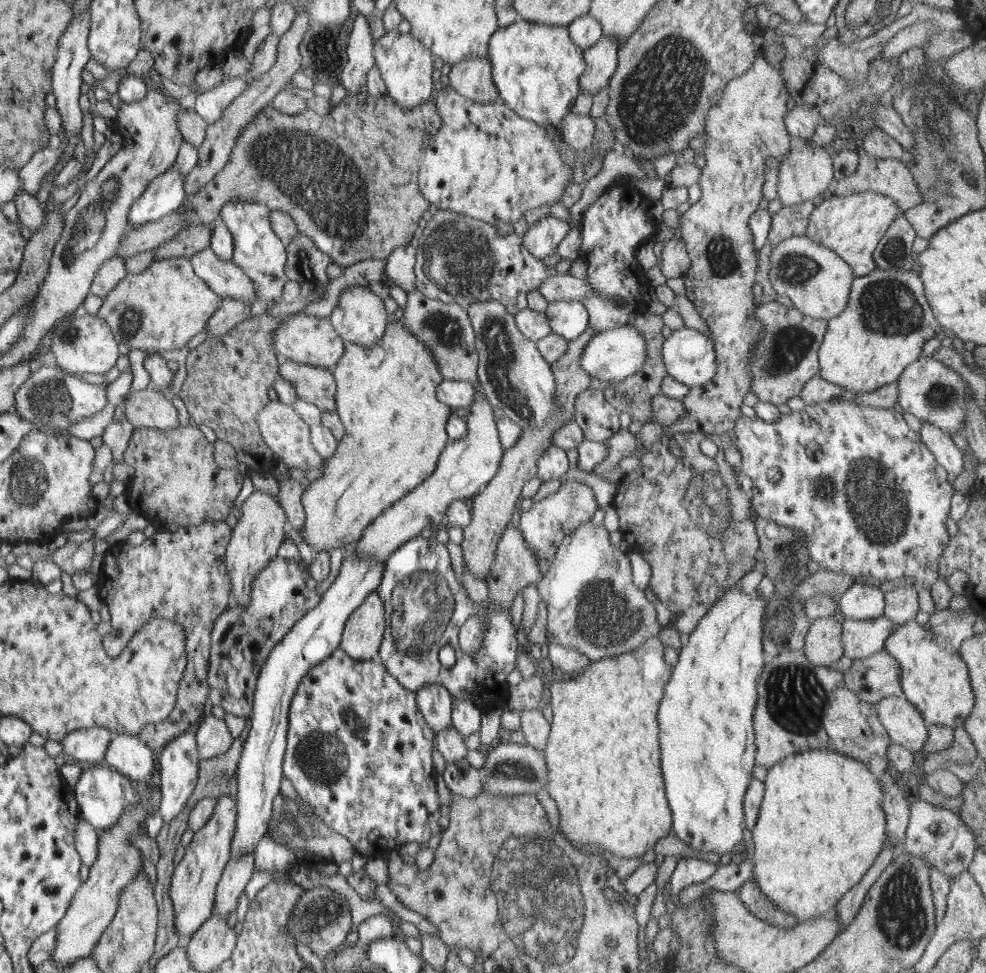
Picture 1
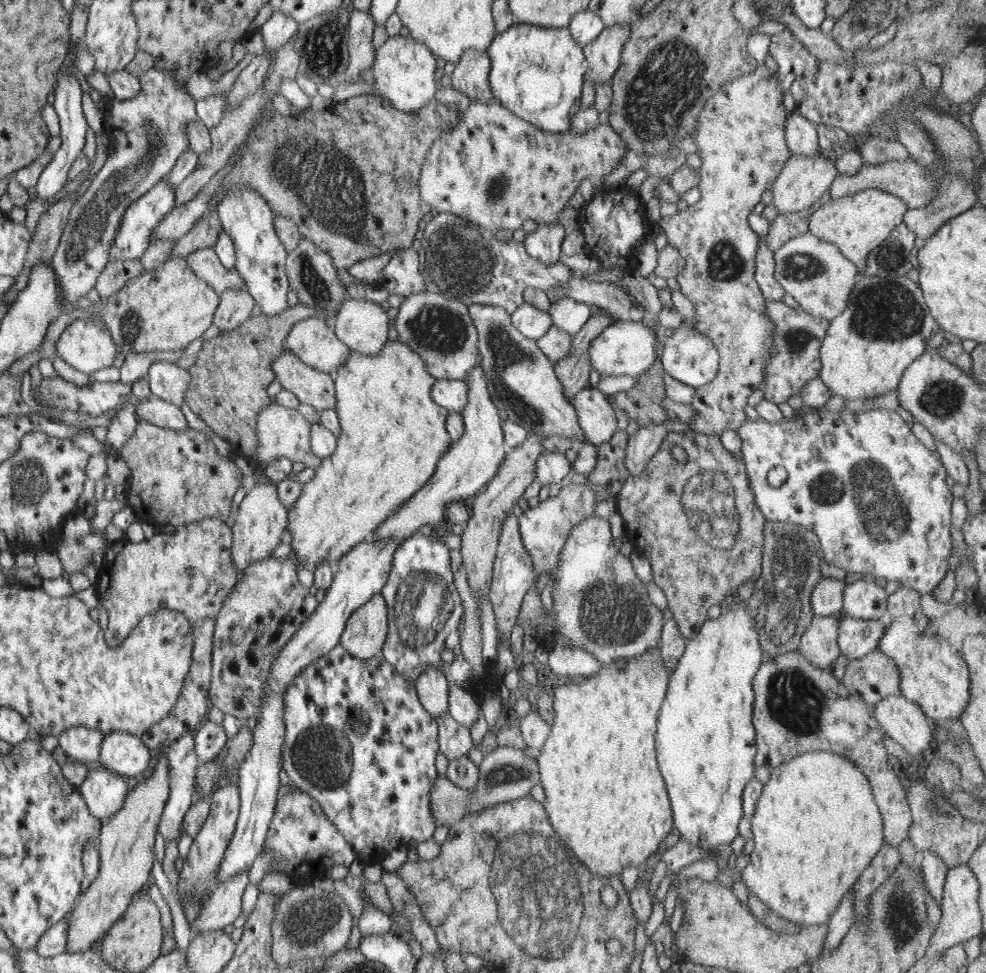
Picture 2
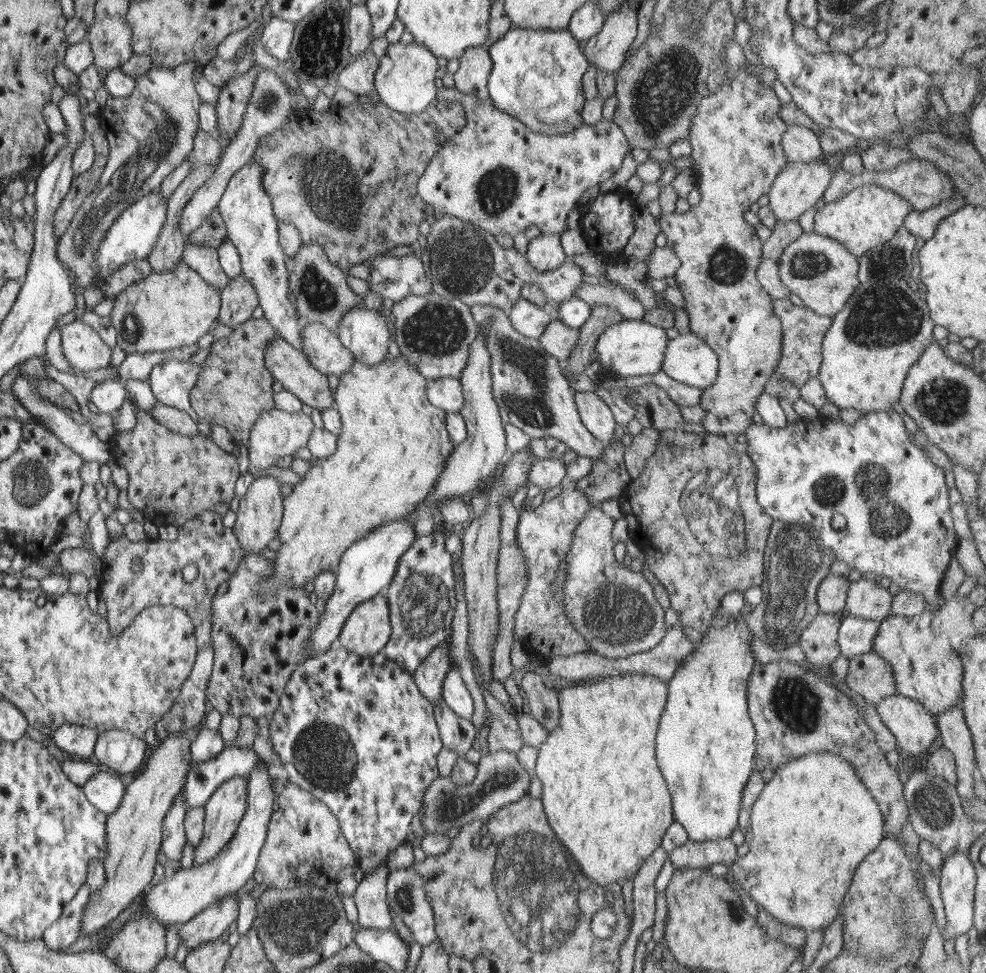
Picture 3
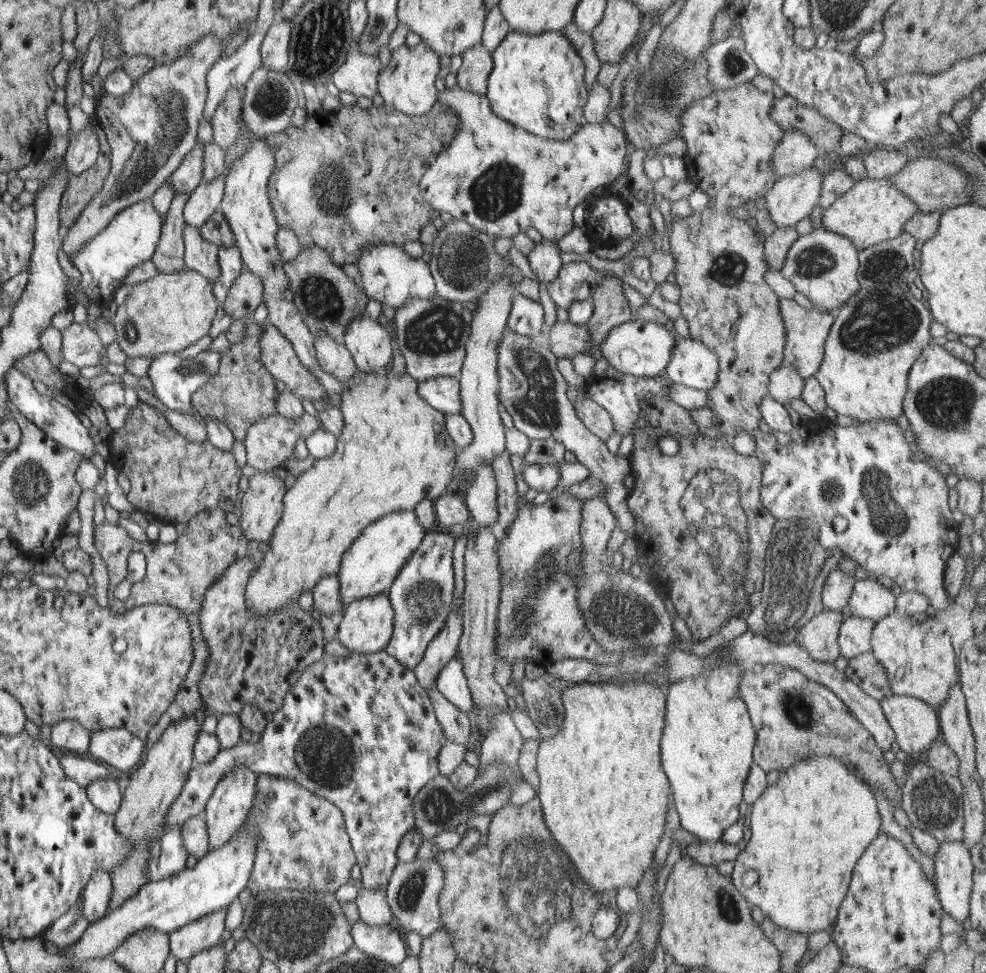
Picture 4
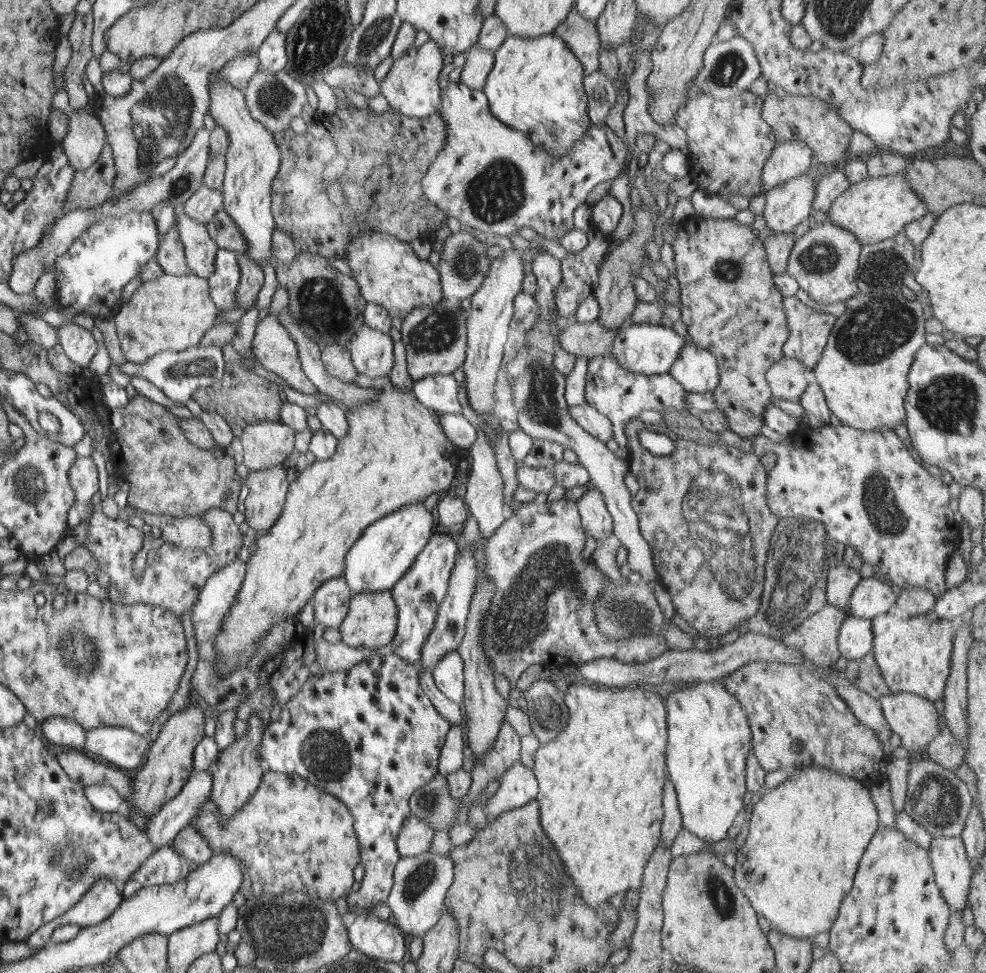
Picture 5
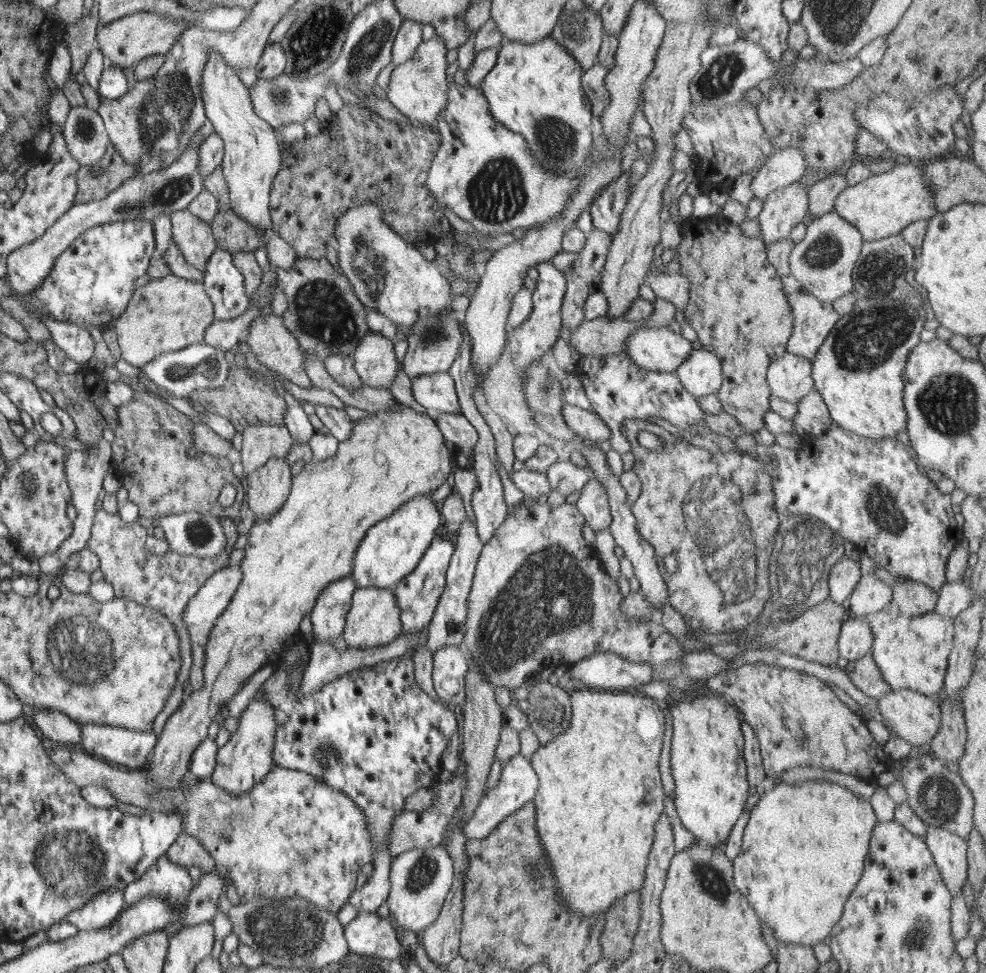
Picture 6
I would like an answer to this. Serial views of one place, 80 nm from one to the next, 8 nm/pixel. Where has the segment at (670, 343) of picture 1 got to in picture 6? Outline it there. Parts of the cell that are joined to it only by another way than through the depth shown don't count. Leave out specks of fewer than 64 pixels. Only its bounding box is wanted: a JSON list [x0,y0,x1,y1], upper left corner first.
[674,346,722,397]

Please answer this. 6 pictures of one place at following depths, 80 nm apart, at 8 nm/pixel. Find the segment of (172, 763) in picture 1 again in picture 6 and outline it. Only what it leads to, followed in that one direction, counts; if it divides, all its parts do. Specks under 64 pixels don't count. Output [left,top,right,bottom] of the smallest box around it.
[122,854,192,909]

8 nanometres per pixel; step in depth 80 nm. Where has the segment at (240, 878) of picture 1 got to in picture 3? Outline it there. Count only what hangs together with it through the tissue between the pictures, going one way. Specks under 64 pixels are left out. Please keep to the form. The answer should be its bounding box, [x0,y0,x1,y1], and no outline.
[177,891,242,951]

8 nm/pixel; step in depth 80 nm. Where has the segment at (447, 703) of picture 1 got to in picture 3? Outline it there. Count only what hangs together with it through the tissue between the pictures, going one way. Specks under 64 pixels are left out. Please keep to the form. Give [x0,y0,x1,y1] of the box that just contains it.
[411,643,450,707]

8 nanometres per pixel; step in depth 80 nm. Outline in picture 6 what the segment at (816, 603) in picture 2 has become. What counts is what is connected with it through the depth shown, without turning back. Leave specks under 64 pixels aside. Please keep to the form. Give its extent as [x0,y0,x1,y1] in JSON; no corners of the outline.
[828,555,862,604]

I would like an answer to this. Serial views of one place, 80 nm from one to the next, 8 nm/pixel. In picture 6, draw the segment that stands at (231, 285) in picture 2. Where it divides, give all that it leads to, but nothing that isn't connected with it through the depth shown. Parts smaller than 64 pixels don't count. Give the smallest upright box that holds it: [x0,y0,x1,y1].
[170,208,217,273]

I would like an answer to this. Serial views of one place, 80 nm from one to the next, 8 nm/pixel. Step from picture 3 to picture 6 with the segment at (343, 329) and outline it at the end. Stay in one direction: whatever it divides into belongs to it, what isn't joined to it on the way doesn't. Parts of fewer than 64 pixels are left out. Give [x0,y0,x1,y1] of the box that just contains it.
[351,332,398,389]

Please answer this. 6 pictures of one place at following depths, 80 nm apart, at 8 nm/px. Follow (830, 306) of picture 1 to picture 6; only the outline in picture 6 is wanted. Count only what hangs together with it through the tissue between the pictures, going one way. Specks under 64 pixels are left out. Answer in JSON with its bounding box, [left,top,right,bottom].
[788,209,862,303]

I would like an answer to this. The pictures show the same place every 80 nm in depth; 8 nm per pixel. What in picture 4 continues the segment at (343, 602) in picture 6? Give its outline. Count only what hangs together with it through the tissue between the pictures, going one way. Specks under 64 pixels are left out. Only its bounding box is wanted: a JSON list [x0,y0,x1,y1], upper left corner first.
[311,575,342,619]

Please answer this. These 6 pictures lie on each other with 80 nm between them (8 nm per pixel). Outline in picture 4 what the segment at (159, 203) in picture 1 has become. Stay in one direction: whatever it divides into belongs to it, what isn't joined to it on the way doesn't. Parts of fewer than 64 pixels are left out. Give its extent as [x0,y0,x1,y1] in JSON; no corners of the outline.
[67,198,162,306]

